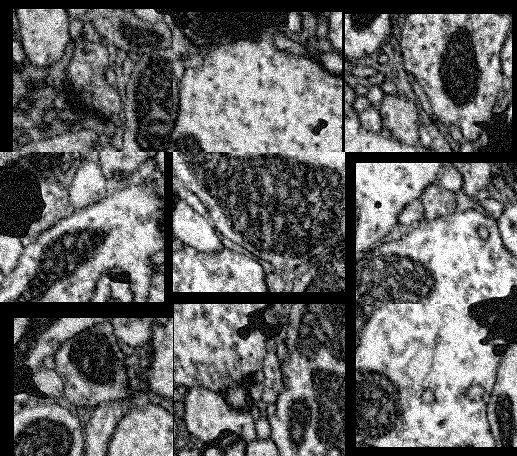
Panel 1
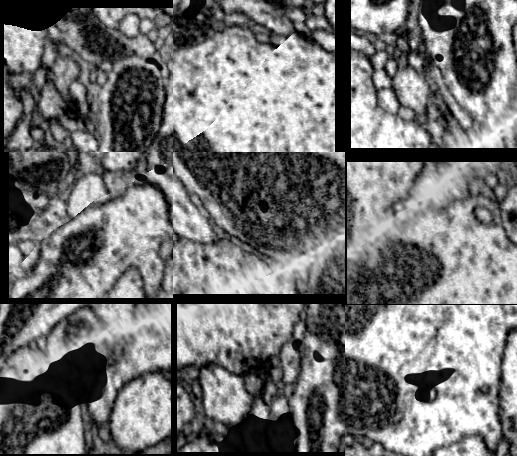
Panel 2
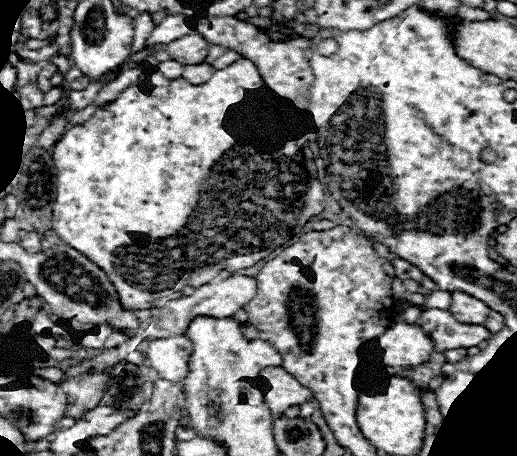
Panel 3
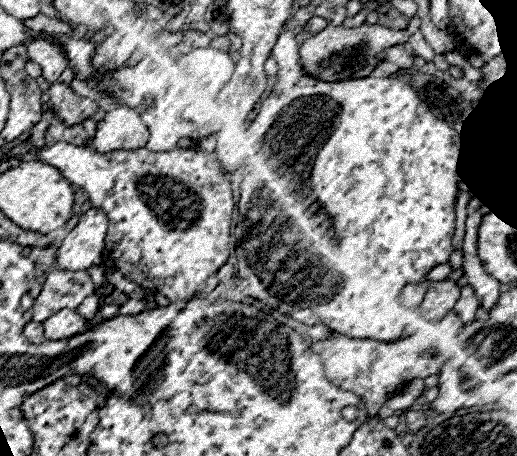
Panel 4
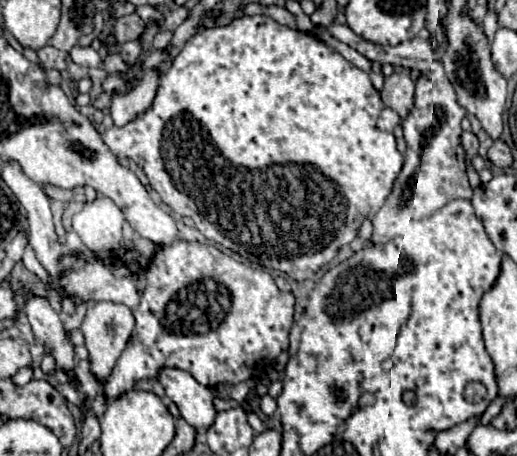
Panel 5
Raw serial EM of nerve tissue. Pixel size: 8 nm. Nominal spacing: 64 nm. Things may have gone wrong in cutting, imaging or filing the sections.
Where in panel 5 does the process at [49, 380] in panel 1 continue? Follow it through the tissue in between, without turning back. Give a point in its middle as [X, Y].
[0, 359]

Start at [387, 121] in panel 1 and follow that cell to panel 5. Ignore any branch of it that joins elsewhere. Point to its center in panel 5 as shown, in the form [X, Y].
[398, 90]

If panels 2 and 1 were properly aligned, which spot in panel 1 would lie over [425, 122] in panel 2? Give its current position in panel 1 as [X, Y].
[411, 143]

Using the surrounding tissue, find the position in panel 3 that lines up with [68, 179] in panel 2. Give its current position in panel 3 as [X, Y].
[139, 365]

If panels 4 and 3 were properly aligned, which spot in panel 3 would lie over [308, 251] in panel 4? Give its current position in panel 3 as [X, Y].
[240, 190]

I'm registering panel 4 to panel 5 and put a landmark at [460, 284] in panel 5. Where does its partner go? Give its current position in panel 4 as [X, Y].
[283, 442]

